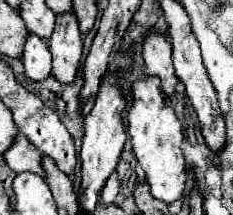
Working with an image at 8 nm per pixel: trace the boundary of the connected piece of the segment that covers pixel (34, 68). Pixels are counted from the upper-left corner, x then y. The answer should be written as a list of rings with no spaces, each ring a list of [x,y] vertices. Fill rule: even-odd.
[[[29,34],[21,54],[21,62],[25,66],[25,76],[29,80],[39,82],[41,78],[47,78],[51,74],[51,52],[47,42],[37,34]]]

